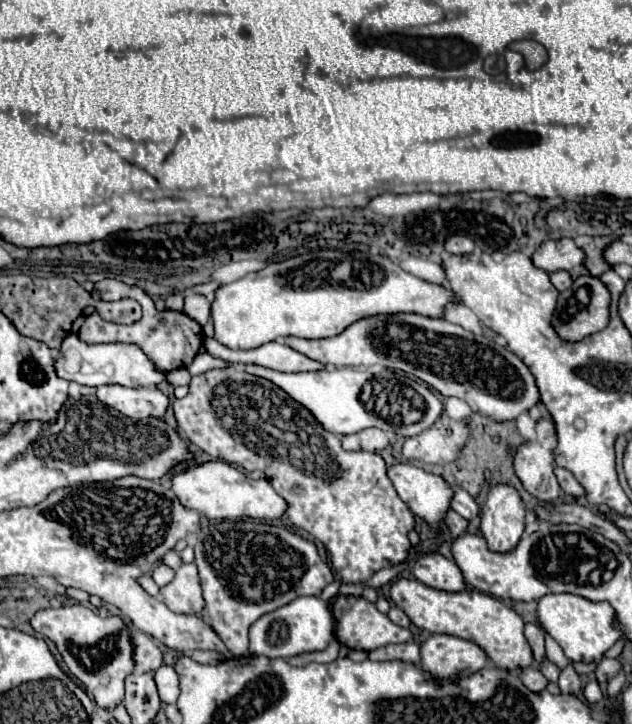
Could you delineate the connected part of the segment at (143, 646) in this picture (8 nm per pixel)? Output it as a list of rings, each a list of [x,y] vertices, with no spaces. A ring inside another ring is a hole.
[[[137,632],[131,634],[131,644],[133,644],[133,662],[135,662],[135,672],[153,672],[163,664],[163,654],[159,650],[159,644],[151,640],[147,634]]]

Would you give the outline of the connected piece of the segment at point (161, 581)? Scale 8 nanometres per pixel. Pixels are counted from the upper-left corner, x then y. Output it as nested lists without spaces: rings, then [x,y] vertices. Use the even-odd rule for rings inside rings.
[[[157,564],[155,570],[153,570],[153,580],[155,580],[155,584],[159,588],[167,586],[173,580],[173,576],[175,576],[175,572],[169,566],[165,566],[165,564]]]

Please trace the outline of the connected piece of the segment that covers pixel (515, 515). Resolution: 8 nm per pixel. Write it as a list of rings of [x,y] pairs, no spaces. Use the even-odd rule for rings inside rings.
[[[493,486],[481,510],[481,532],[491,552],[511,552],[525,530],[525,508],[513,486]]]

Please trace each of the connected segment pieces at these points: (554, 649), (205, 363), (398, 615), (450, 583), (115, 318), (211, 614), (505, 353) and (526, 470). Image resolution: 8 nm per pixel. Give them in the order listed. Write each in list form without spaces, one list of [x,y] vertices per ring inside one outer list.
[[[545,632],[545,650],[547,650],[547,658],[551,660],[551,662],[555,662],[559,668],[565,668],[567,664],[569,664],[569,660],[565,658],[565,654],[563,654],[563,650],[559,648],[559,644]]]
[[[205,352],[205,354],[197,354],[197,358],[187,366],[187,370],[189,370],[189,374],[197,376],[197,374],[213,370],[213,368],[229,368],[229,366],[231,366],[231,362]]]
[[[391,606],[391,610],[389,610],[387,616],[389,616],[391,622],[395,622],[397,626],[405,626],[405,628],[409,628],[409,624],[411,624],[411,620],[407,618],[407,614],[405,614],[401,608],[397,608],[397,606]]]
[[[441,554],[419,556],[413,564],[413,576],[425,586],[435,590],[445,590],[445,592],[465,590],[465,580],[457,564]]]
[[[87,292],[87,304],[95,306],[97,314],[107,322],[115,324],[135,324],[141,318],[141,306],[135,300],[119,300],[119,302],[97,302]]]
[[[223,520],[201,528],[195,544],[195,564],[205,598],[201,618],[237,658],[247,654],[249,628],[263,614],[299,596],[321,596],[323,588],[335,580],[331,566],[319,556],[313,542],[287,528],[255,520]]]
[[[379,314],[373,318],[363,318],[361,322],[355,322],[349,326],[349,330],[341,332],[333,338],[323,340],[305,340],[297,336],[287,336],[285,344],[307,358],[313,358],[321,364],[333,364],[333,366],[371,366],[381,364],[389,370],[401,370],[405,374],[411,374],[443,396],[455,396],[465,400],[477,414],[481,416],[493,416],[499,422],[515,420],[523,410],[529,410],[533,404],[539,402],[539,390],[533,382],[533,374],[529,368],[509,350],[485,336],[477,336],[457,324],[451,324],[447,320],[433,320],[419,314]]]
[[[541,418],[541,420],[537,420],[537,426],[535,426],[535,438],[523,442],[517,448],[517,454],[513,458],[513,468],[515,468],[517,478],[523,482],[525,490],[533,498],[537,498],[539,502],[555,502],[561,494],[561,488],[559,488],[555,472],[553,472],[553,468],[555,468],[555,448],[557,448],[555,424],[553,424],[551,418]]]

